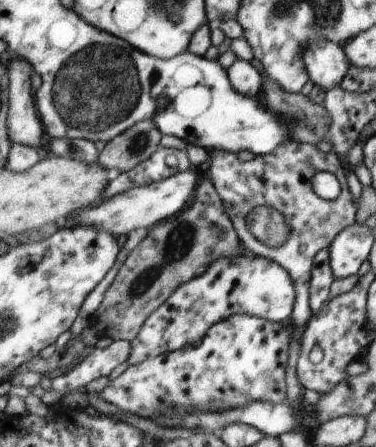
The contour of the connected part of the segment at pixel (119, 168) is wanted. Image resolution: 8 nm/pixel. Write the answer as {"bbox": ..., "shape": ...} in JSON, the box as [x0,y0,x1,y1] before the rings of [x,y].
{"bbox":[98,121,162,175],"shape":[[[141,121],[108,141],[98,154],[101,167],[112,175],[131,171],[160,146],[162,133],[153,121]]]}

